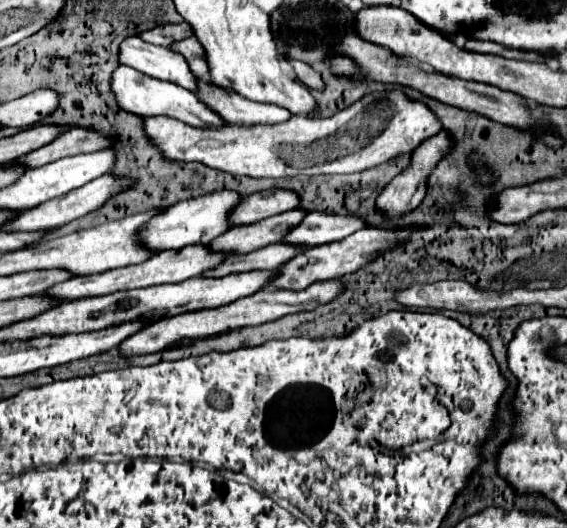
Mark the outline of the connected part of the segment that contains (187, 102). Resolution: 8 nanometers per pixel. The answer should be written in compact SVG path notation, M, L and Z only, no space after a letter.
M119 65L115 69L115 73L111 73L111 91L115 95L119 109L139 115L139 117L165 115L165 117L173 117L173 119L183 121L193 127L221 127L223 125L223 119L219 115L215 115L211 109L207 109L191 91L187 91L179 85L171 85L167 81L159 81L155 77L147 77L125 65Z

